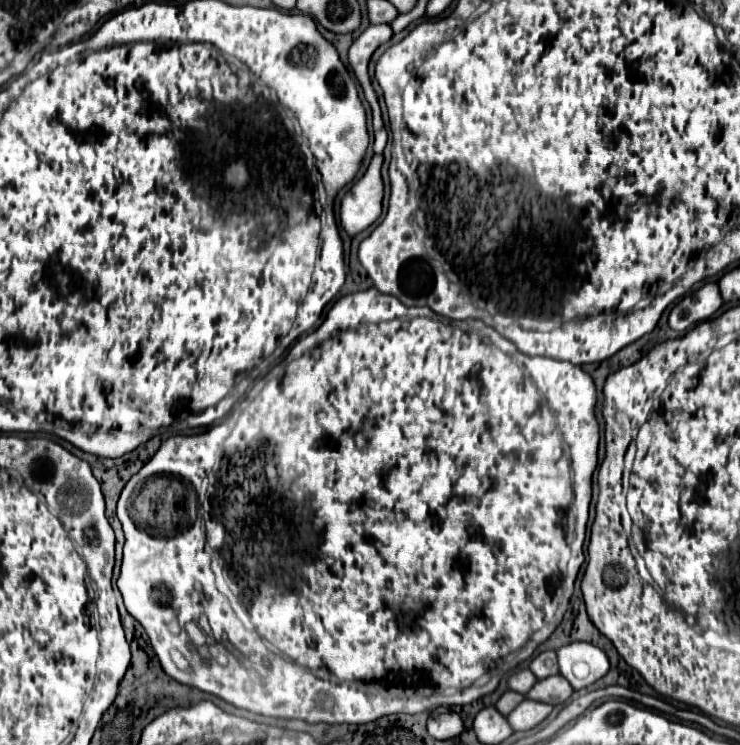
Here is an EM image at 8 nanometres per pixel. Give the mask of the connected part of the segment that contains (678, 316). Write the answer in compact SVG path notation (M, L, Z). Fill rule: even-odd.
M709 282L707 286L701 286L697 292L687 294L681 302L675 304L673 312L669 314L669 326L675 332L685 332L695 324L711 318L721 304L723 302L719 298L717 284Z

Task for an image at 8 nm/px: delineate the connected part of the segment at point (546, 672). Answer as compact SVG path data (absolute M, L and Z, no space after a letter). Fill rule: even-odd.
M547 650L547 652L541 652L539 656L535 656L529 664L529 670L541 680L541 678L547 678L547 676L553 676L553 674L559 674L557 670L557 656L555 652Z

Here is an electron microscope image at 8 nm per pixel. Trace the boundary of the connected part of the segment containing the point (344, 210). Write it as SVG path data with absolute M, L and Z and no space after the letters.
M373 156L363 178L359 178L341 200L341 226L349 236L355 236L369 228L381 216L383 180L381 180L383 156Z

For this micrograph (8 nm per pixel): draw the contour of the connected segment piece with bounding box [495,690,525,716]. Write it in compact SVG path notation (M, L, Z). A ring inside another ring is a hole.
M507 690L499 700L497 700L497 704L495 704L495 708L503 714L503 716L507 716L519 702L523 702L525 700L525 696L521 696L519 692L511 692L511 690Z

